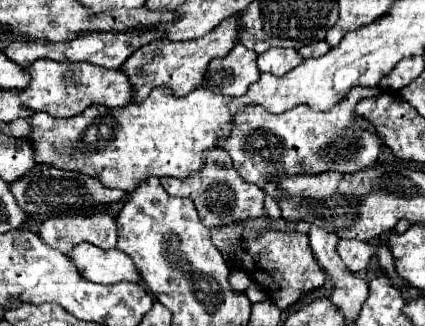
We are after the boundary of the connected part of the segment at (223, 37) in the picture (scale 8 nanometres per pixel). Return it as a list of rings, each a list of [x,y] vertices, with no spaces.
[[[228,17],[226,21],[222,21],[222,25],[218,25],[208,35],[198,37],[198,39],[170,41],[170,39],[162,37],[162,39],[156,39],[156,41],[150,41],[150,43],[142,45],[122,65],[122,71],[130,77],[130,83],[134,85],[134,91],[136,91],[134,101],[146,99],[148,93],[154,87],[168,87],[178,97],[188,95],[190,91],[194,91],[196,87],[202,85],[208,63],[214,57],[222,57],[222,55],[230,53],[230,49],[236,45],[238,37],[240,37],[240,19],[238,17]]]

